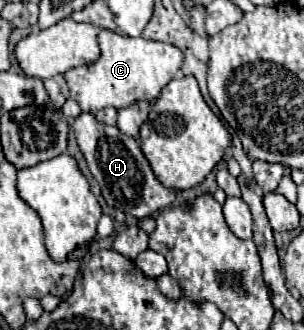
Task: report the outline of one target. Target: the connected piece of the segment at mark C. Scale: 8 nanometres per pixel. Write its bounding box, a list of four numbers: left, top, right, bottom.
[65,31,183,113]

